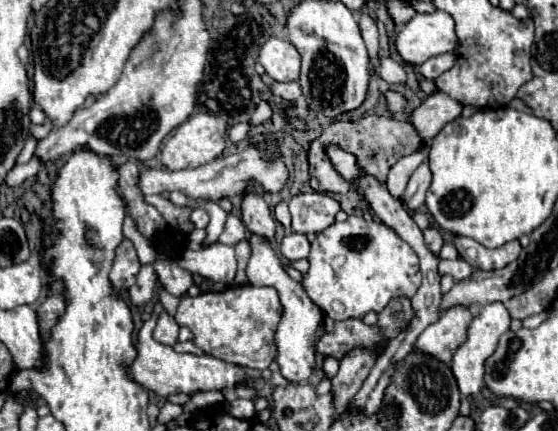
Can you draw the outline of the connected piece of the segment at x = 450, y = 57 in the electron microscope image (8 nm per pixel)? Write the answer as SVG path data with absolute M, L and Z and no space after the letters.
M445 53L445 55L437 55L437 57L431 57L427 59L425 63L421 63L417 67L417 71L425 77L425 79L437 79L439 75L443 75L445 71L449 71L453 67L453 61L455 61L455 55L453 53Z

